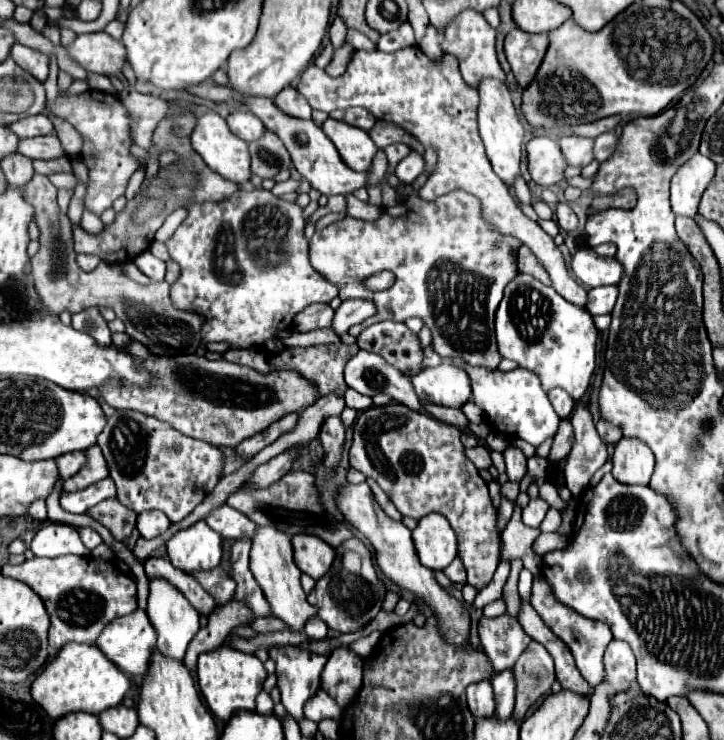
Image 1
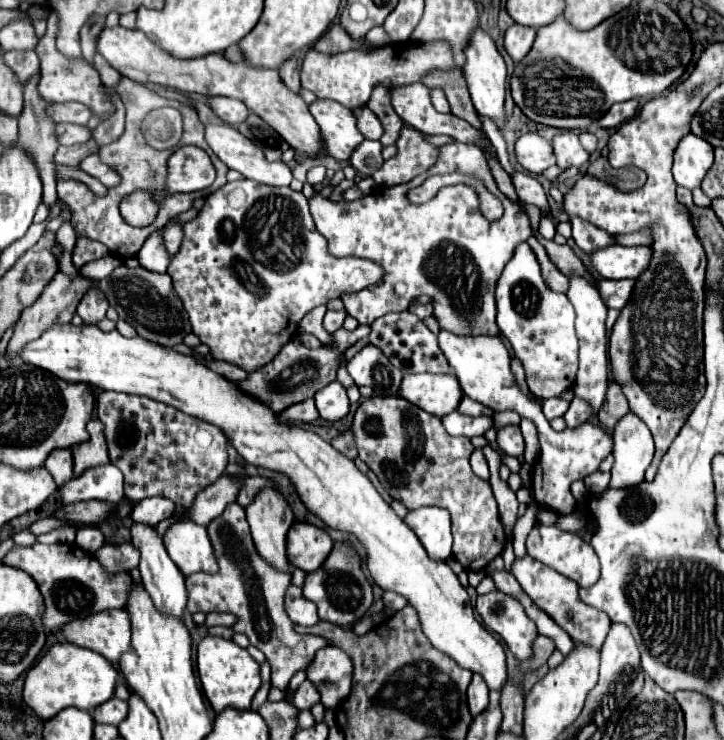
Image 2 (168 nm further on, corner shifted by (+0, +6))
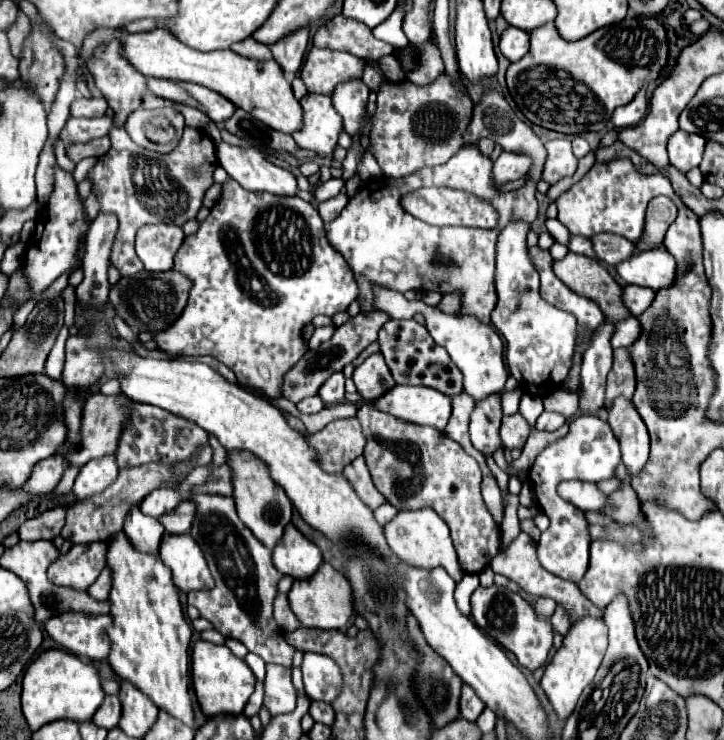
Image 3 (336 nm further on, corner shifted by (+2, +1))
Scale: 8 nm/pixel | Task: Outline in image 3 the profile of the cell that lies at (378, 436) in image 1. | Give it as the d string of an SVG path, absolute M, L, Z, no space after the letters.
M371 402L357 410L357 420L367 440L363 456L375 488L397 510L435 510L451 530L461 570L467 574L485 570L501 550L501 530L481 498L481 470L477 462L443 432L395 418L377 410Z

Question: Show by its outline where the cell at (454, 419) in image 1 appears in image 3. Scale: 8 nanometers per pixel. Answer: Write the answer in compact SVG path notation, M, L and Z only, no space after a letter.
M499 394L493 398L485 398L485 402L477 402L473 414L471 414L471 424L469 424L469 436L473 446L487 454L493 454L499 446L499 426L501 426L501 404L499 404Z

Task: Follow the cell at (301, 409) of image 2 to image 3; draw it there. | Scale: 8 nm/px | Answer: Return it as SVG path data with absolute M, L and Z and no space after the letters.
M317 396L305 398L305 400L301 400L301 402L297 404L297 410L299 410L301 414L315 414L315 412L319 412L319 410L323 410L323 408L325 408L325 406L323 406L321 398L317 398Z

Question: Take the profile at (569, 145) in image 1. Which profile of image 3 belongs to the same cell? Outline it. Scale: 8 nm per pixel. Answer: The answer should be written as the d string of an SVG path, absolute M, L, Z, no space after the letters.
M567 138L563 140L551 140L545 144L547 148L547 160L543 168L543 180L549 184L555 184L557 180L565 176L573 176L577 170L577 158L571 150L571 142Z

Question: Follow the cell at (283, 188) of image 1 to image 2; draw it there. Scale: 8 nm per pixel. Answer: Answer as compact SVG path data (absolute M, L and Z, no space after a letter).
M207 125L205 127L205 141L209 143L209 147L215 151L215 155L229 167L229 169L235 169L239 171L245 179L253 179L253 181L259 181L259 183L265 183L265 185L273 185L273 187L287 187L293 179L291 175L291 169L287 163L283 161L269 161L263 157L263 151L259 147L253 145L253 141L249 141L245 135L241 135L235 127L231 125Z

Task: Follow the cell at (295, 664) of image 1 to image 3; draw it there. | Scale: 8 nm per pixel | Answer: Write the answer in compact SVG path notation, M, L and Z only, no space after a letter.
M197 494L193 500L197 502L197 518L193 520L191 534L207 558L215 588L189 592L187 604L195 606L199 614L207 618L225 638L239 640L249 652L261 656L267 664L291 668L297 648L283 638L283 632L273 618L277 584L285 574L273 566L271 552L265 550L261 542L253 538L251 530L239 520L233 498Z

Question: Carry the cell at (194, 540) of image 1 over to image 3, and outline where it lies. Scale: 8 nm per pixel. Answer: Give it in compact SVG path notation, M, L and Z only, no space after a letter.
M167 534L161 540L159 558L173 572L173 582L183 592L213 588L205 556L191 534Z

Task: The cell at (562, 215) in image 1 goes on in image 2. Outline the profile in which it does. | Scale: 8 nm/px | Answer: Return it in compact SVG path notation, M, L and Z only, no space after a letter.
M571 217L571 225L573 225L573 239L585 253L591 253L595 249L605 249L607 245L615 245L615 237L611 233L591 225L589 221Z

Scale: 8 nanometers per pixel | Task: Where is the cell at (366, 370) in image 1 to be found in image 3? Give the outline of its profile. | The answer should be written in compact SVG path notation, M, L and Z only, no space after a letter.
M381 352L371 354L361 366L355 368L353 382L357 386L357 392L369 402L375 402L377 398L387 394L395 386L395 380L393 380Z

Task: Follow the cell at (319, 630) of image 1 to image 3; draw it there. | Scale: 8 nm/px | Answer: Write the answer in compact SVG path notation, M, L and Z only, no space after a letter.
M279 594L275 598L275 622L279 624L279 628L283 632L293 632L297 628L301 628L301 622L297 620L297 616L293 614L291 606L289 606L289 600L287 600L287 594Z

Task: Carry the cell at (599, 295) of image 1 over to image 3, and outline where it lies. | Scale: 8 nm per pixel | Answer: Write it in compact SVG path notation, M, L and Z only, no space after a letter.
M625 286L621 300L633 316L641 316L641 310L645 310L645 306L649 306L649 302L653 300L653 294L653 290L643 286Z

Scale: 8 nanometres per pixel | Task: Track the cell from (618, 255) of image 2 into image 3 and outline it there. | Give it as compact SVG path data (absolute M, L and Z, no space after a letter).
M649 250L635 252L631 258L619 262L615 270L627 284L661 290L673 282L675 262L667 250Z

